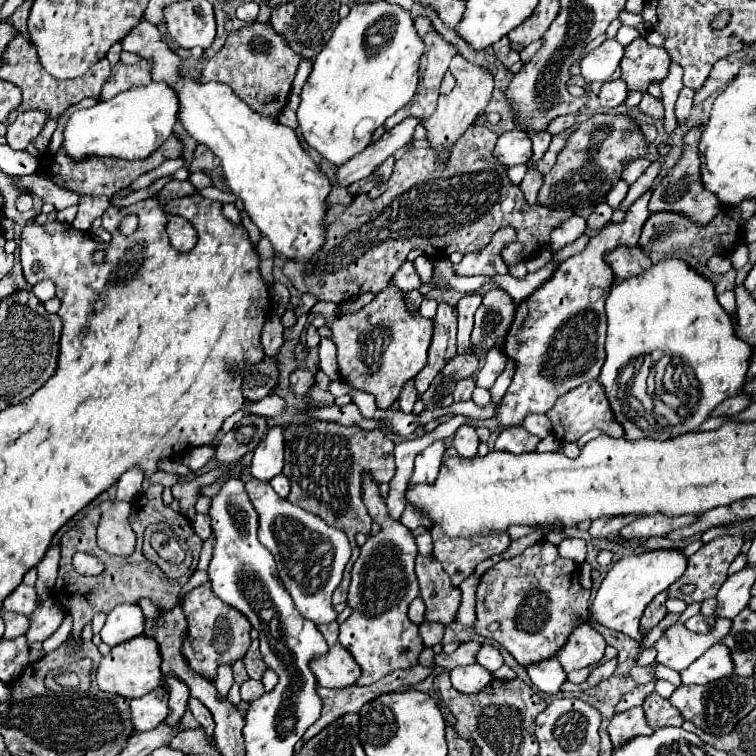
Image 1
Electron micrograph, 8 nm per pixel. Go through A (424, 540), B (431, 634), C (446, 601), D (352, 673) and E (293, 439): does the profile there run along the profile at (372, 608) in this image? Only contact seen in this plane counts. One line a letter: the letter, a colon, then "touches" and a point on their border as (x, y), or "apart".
A: touches (416, 545)
B: touches (421, 636)
C: touches (416, 575)
D: touches (353, 658)
E: touches (362, 494)

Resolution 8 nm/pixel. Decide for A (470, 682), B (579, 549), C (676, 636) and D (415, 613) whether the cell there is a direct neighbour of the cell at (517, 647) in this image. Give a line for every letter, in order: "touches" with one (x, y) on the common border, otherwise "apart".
A: apart
B: touches (566, 557)
C: apart
D: apart

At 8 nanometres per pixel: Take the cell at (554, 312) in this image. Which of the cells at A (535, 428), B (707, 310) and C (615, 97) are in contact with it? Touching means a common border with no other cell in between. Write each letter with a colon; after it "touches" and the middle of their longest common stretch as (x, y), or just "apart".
A: touches (532, 413)
B: touches (606, 329)
C: apart

